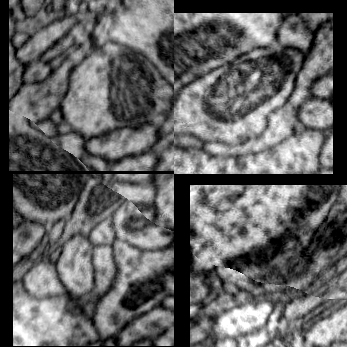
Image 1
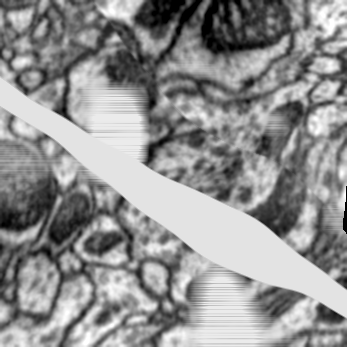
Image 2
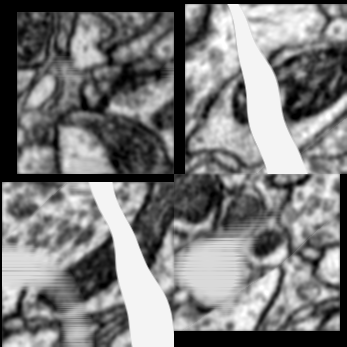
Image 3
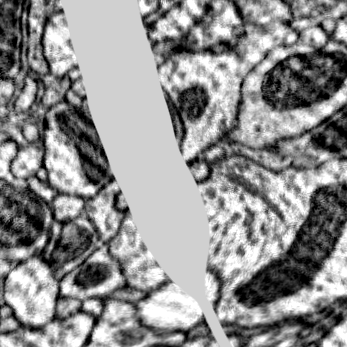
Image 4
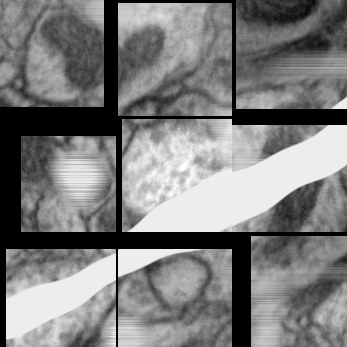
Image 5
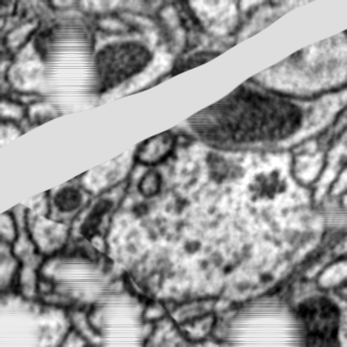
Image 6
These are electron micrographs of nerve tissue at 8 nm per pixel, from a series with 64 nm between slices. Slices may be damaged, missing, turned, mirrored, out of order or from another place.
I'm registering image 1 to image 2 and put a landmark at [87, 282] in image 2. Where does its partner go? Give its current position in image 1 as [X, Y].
[119, 262]

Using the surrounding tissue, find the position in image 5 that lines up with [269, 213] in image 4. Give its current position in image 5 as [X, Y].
[220, 149]

